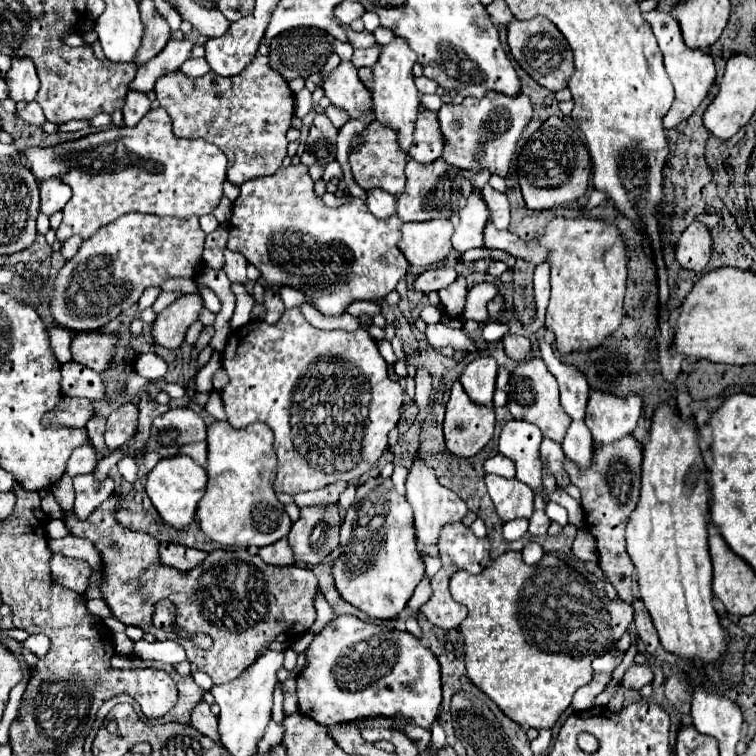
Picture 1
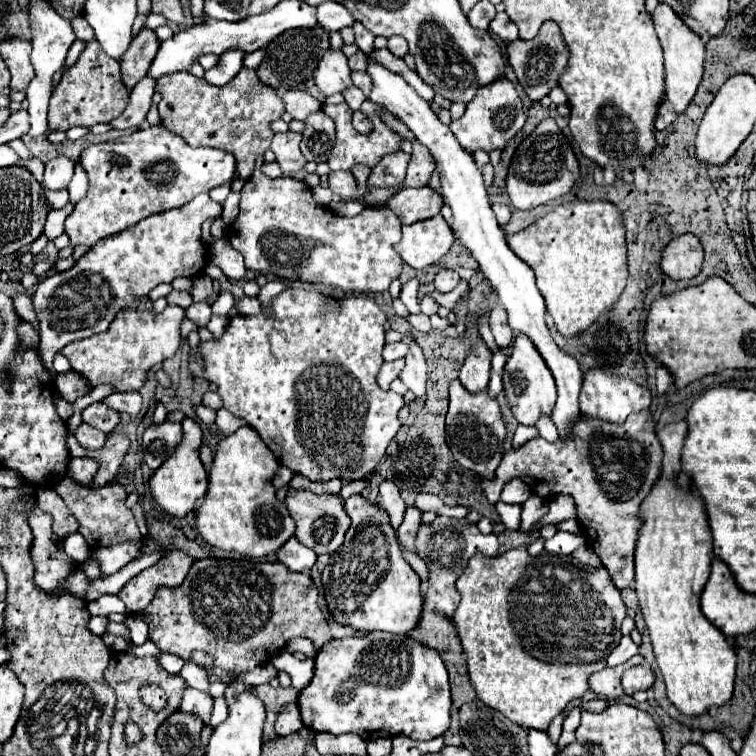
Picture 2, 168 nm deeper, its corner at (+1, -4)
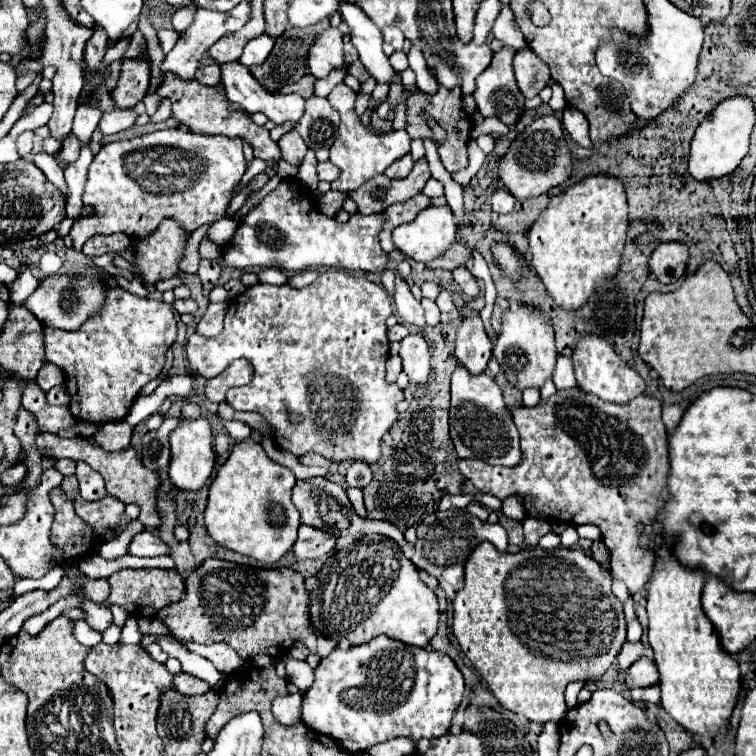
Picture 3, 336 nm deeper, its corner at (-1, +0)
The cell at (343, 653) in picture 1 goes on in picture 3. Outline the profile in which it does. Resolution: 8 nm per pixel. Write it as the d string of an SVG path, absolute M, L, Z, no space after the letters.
M379 635L359 647L339 649L335 647L315 669L315 681L303 695L301 719L317 733L333 737L347 753L361 753L375 743L383 743L395 737L407 737L411 741L441 737L449 731L451 717L463 697L463 675L447 653L423 647L411 647L397 639Z

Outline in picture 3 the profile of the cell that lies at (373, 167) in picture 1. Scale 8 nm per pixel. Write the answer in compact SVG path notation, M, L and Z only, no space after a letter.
M407 153L407 155L399 157L395 163L391 163L391 167L387 167L385 175L387 175L389 179L403 179L403 177L407 177L407 175L411 173L411 169L413 169L413 159L411 159L411 155Z

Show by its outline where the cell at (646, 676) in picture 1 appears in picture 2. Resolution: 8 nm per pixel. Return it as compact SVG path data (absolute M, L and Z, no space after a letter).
M637 665L637 667L631 667L623 673L623 691L627 695L633 695L635 691L641 691L641 689L651 689L655 681L655 675L649 667L643 667L643 665Z

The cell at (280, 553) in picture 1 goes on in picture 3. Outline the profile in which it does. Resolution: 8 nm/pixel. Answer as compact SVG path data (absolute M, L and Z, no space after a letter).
M301 525L297 541L293 545L293 555L297 559L319 559L319 557L329 555L333 547L335 547L333 535L309 525Z

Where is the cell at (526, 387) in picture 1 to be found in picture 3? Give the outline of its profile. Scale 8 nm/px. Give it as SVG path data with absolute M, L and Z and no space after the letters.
M521 305L517 311L507 311L503 315L503 329L497 337L497 343L493 347L493 355L501 365L501 371L505 373L507 381L521 391L529 387L541 389L547 379L555 373L555 339L553 339L553 327L547 321L547 315L541 315L535 307Z

